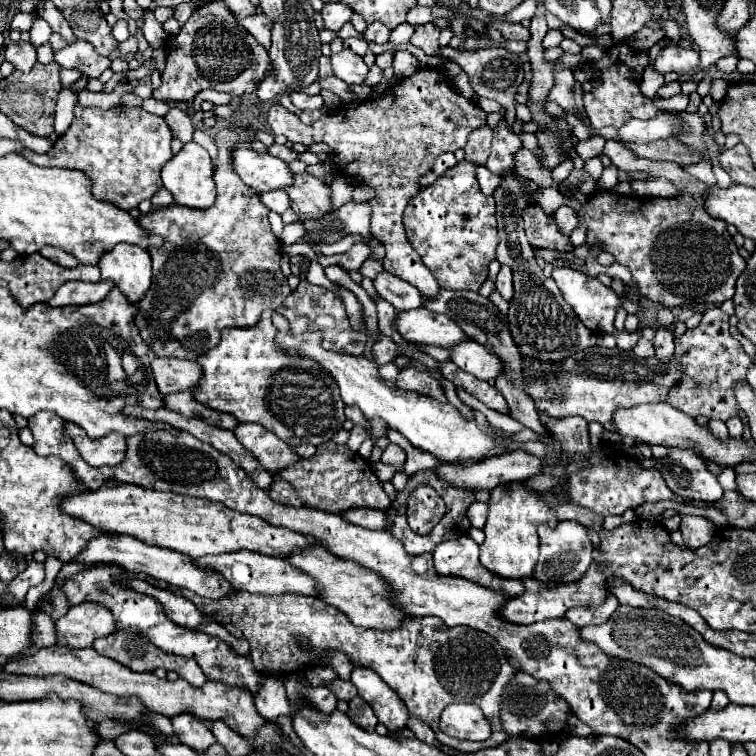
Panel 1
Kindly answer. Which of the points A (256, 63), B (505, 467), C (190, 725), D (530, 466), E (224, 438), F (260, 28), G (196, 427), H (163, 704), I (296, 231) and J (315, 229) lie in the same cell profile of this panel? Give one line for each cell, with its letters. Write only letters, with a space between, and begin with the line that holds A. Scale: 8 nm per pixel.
A
B D
C
E G
F
H
I
J

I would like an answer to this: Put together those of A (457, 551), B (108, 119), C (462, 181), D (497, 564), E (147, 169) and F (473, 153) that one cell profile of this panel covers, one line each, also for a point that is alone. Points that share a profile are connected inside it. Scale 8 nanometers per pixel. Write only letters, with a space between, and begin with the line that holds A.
A
B E
C
D
F

